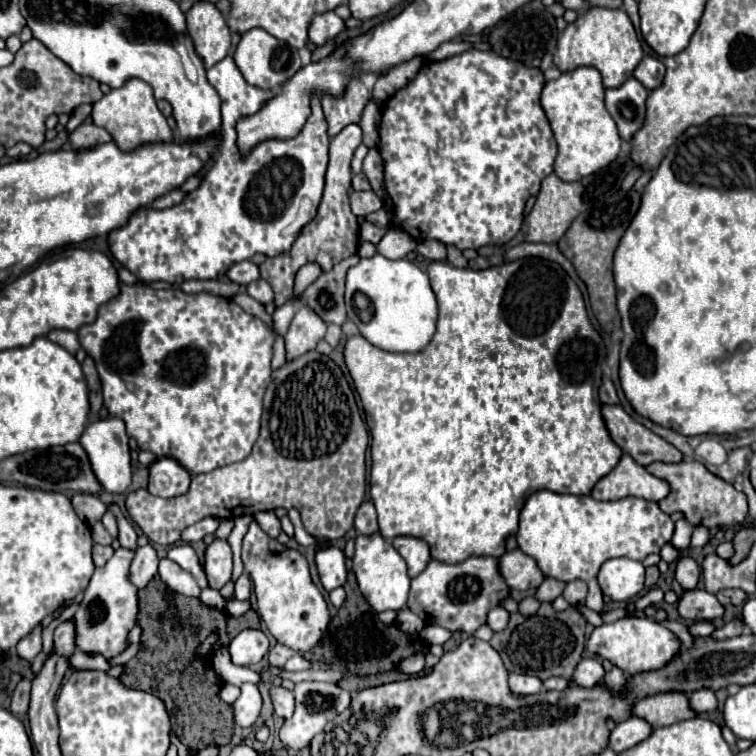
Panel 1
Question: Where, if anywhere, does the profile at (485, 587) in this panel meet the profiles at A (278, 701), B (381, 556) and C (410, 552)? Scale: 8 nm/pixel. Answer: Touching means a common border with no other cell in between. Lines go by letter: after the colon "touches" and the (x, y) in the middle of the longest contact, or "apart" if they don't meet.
A: apart
B: touches (408, 592)
C: touches (422, 570)

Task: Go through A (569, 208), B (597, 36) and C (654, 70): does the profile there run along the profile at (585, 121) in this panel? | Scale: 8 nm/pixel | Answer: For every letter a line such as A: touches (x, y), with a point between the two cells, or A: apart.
A: touches (558, 176)
B: touches (588, 66)
C: apart

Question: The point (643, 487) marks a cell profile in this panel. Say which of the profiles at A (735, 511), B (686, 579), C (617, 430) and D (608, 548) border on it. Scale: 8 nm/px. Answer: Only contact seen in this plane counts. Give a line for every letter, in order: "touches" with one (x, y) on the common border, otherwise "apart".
A: touches (663, 480)
B: apart
C: touches (634, 460)
D: touches (622, 498)

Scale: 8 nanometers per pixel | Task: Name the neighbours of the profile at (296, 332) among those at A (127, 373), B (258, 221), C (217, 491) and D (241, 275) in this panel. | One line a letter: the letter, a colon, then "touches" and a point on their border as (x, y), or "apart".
A: touches (291, 319)
B: apart
C: touches (301, 355)
D: apart

